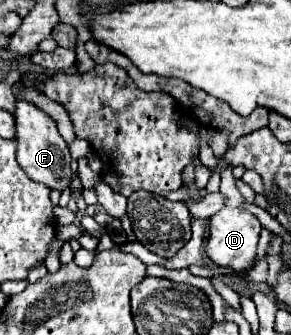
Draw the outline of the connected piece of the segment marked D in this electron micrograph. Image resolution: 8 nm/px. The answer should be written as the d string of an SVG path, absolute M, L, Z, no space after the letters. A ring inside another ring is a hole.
M224 168L220 176L222 176L220 192L226 196L226 206L210 218L210 234L208 234L208 242L206 242L206 256L216 266L230 268L230 270L240 274L240 272L246 272L246 270L252 268L262 226L260 226L256 216L252 216L250 212L246 212L240 206L244 202L244 198L240 194L240 190L236 188L236 178L232 176L232 168Z

